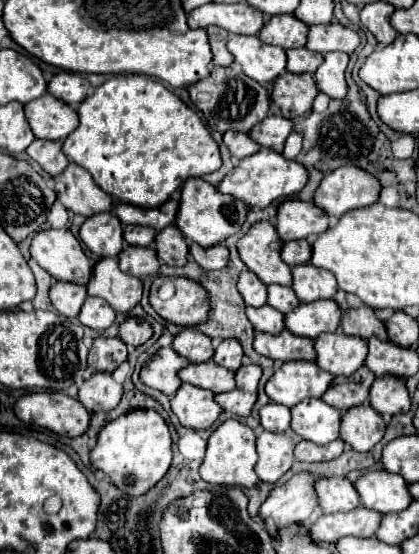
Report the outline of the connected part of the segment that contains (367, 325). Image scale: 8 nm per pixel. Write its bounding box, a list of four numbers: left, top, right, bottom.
[340,305,388,341]

